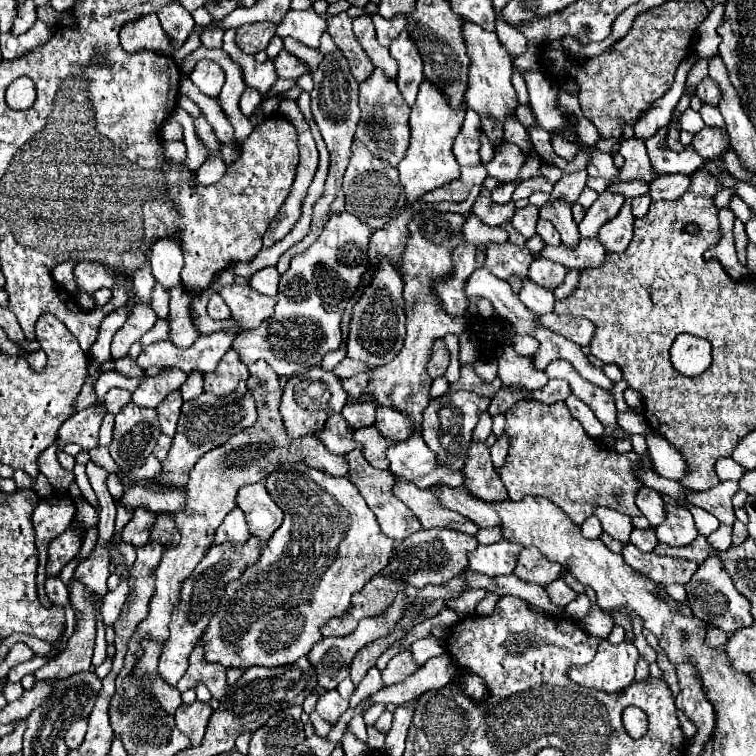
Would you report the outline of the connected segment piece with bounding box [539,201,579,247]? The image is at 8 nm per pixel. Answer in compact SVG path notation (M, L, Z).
M547 201L545 205L539 207L539 217L549 219L555 225L565 245L575 247L579 243L577 223L571 217L571 205L567 201Z

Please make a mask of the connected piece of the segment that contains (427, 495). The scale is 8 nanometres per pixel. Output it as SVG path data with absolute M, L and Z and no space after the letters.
M395 481L391 493L415 513L415 517L421 521L423 529L447 527L447 529L455 529L455 531L461 531L467 535L475 535L479 529L477 525L473 525L471 519L459 515L457 511L443 507L443 503L429 489L421 491L407 481Z

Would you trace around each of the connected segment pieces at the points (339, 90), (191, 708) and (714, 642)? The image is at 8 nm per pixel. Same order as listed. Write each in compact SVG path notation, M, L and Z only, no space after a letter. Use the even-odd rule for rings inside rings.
M335 49L329 55L323 55L323 61L313 71L313 81L315 81L315 89L311 91L311 111L313 111L313 117L315 117L315 121L317 121L317 125L321 129L325 145L327 145L327 149L331 153L329 177L327 177L325 193L321 195L321 199L313 207L311 231L307 233L307 237L303 241L299 241L287 253L281 255L281 259L277 263L277 271L279 273L285 273L289 269L291 259L295 255L303 253L303 249L311 247L319 239L319 235L321 235L321 231L323 231L323 227L327 223L327 217L331 217L331 213L345 209L343 207L345 205L345 197L343 197L341 181L343 181L343 173L345 173L349 157L351 157L351 143L353 143L353 135L355 135L355 129L357 129L357 123L359 123L359 83L351 75L349 63L347 63L347 59L343 57L343 53L339 49Z
M195 701L191 705L181 705L175 711L177 727L179 727L181 733L185 733L191 739L191 745L201 743L211 713L213 713L211 705L209 703L201 703L201 701Z
M709 627L709 629L707 629L707 635L705 635L705 641L707 641L709 647L721 649L721 647L725 647L725 643L727 643L727 635L725 635L721 629L717 629L717 627Z

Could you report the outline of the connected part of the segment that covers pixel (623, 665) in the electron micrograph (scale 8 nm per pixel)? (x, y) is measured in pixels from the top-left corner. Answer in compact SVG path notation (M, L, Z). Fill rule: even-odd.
M601 641L593 661L587 665L573 665L567 675L581 687L615 693L633 681L637 657L639 651L631 641L623 641L619 645Z

